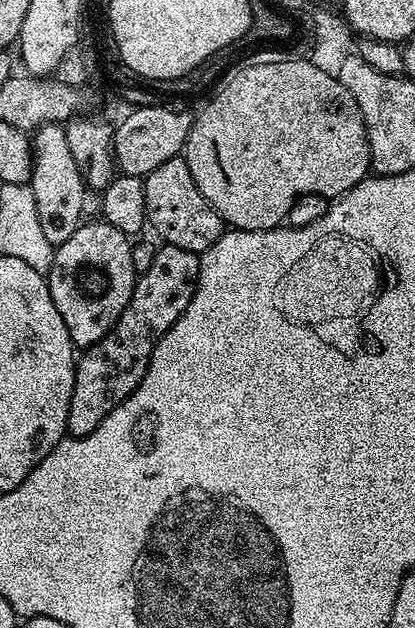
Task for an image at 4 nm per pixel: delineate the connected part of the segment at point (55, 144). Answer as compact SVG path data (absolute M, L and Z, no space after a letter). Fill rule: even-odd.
M59 123L41 124L35 129L30 187L38 206L38 222L42 225L42 234L46 234L46 242L53 246L66 242L66 238L70 238L70 234L74 234L85 219L86 181L74 154L70 154L66 134Z

